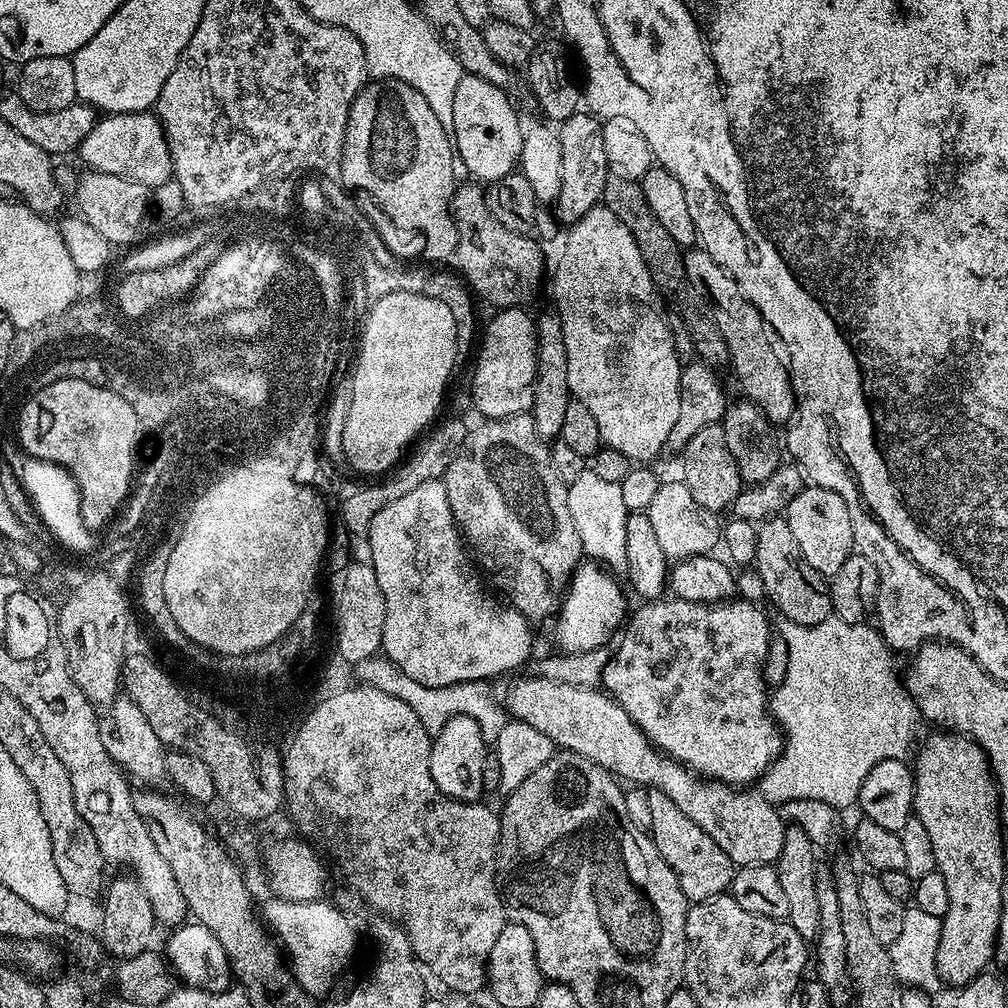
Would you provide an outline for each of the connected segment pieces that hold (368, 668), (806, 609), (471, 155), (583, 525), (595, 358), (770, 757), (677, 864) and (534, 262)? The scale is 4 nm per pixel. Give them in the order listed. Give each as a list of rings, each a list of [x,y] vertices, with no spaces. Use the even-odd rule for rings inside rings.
[[[373,658],[363,660],[354,665],[354,672],[361,685],[371,686],[382,690],[386,694],[394,694],[394,698],[402,698],[414,714],[418,714],[418,722],[426,726],[428,735],[433,737],[439,734],[442,726],[450,722],[450,718],[469,716],[478,722],[480,733],[485,742],[495,742],[498,734],[502,734],[502,726],[506,726],[510,719],[503,703],[492,697],[489,685],[484,682],[473,682],[471,684],[451,684],[450,686],[422,686],[422,682],[414,682],[395,662],[387,658]]]
[[[783,515],[769,516],[757,527],[758,554],[754,570],[762,578],[767,603],[772,603],[783,619],[798,622],[802,626],[814,626],[826,622],[832,615],[832,589],[829,581],[806,558],[798,546],[787,519]]]
[[[467,74],[461,75],[458,87],[454,90],[454,126],[450,129],[450,136],[454,141],[454,152],[463,171],[465,168],[472,175],[469,177],[480,182],[491,182],[515,172],[520,162],[524,137],[522,119],[520,120],[515,106],[512,105],[506,93],[504,88],[486,82],[486,78]]]
[[[585,471],[572,484],[567,485],[567,490],[570,518],[574,518],[574,530],[578,530],[584,556],[613,574],[627,573],[626,522],[630,513],[626,502],[622,502],[620,485],[605,482],[603,478]]]
[[[603,204],[596,205],[574,225],[569,227],[564,246],[560,252],[556,270],[554,272],[554,298],[556,300],[556,315],[562,322],[563,342],[566,345],[566,378],[568,391],[575,399],[580,400],[594,414],[594,422],[598,422],[598,434],[607,447],[613,448],[618,454],[626,454],[626,458],[633,462],[652,462],[660,451],[665,451],[670,430],[674,430],[674,422],[678,422],[678,402],[680,401],[680,369],[681,366],[676,353],[675,342],[668,326],[662,297],[650,278],[645,259],[642,258],[634,236],[613,211]]]
[[[661,598],[641,603],[639,606],[641,608],[633,616],[631,613],[627,617],[622,628],[622,635],[619,637],[619,640],[621,639],[620,645],[617,646],[616,653],[610,656],[610,659],[605,663],[602,677],[603,691],[611,699],[621,704],[626,710],[626,714],[630,714],[630,718],[634,718],[634,722],[646,734],[646,738],[652,743],[653,748],[671,756],[679,764],[691,768],[697,776],[707,778],[712,782],[723,782],[733,786],[755,785],[760,777],[771,768],[775,760],[780,757],[780,753],[784,751],[786,739],[780,730],[780,725],[772,719],[768,710],[770,692],[764,678],[764,662],[770,655],[774,632],[773,629],[772,632],[768,629],[768,620],[764,617],[763,610],[760,609],[760,606],[743,598],[733,598],[718,604],[699,604],[675,598]]]
[[[648,788],[647,794],[650,798],[652,841],[658,846],[662,858],[666,858],[670,870],[674,870],[678,886],[682,886],[682,894],[686,894],[692,904],[701,904],[716,896],[725,895],[731,889],[737,869],[726,850],[722,850],[722,846],[718,846],[718,842],[714,842],[714,838],[710,838],[710,834],[702,830],[702,826],[690,822],[690,818],[686,818],[686,814],[682,814],[682,810],[678,810],[678,806],[674,806],[674,802],[670,802],[666,794],[662,794],[662,790]]]
[[[461,183],[452,193],[452,220],[456,224],[458,234],[454,264],[460,267],[459,275],[466,281],[467,287],[477,297],[480,295],[482,299],[496,304],[497,309],[523,305],[523,300],[530,299],[539,290],[540,279],[544,276],[544,252],[539,248],[541,245],[532,236],[533,241],[528,236],[520,236],[524,234],[517,229],[502,226],[502,222],[498,222],[491,206],[488,205],[485,189],[479,183],[468,183],[472,184]]]

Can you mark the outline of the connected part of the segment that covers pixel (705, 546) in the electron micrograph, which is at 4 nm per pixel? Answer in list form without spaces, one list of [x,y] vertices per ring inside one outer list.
[[[665,479],[660,485],[654,502],[648,507],[648,517],[662,550],[669,561],[685,560],[691,556],[706,556],[713,551],[712,547],[722,540],[722,524],[717,513],[706,510],[694,502],[694,494],[684,485],[683,479]]]

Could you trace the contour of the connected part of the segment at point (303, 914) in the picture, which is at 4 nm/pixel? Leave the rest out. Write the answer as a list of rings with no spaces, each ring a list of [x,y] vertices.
[[[271,898],[271,899],[272,900],[268,900],[265,902],[264,912],[262,908],[262,920],[263,920],[263,923],[267,925],[267,927],[270,929],[271,935],[275,937],[275,939],[278,941],[279,947],[283,949],[283,951],[286,953],[286,960],[287,960],[287,963],[291,967],[292,977],[300,983],[300,985],[302,986],[302,990],[304,992],[307,992],[309,996],[313,998],[327,997],[329,993],[331,993],[328,991],[331,990],[332,983],[334,983],[335,980],[339,978],[340,971],[342,971],[343,968],[347,966],[348,959],[350,959],[351,956],[354,955],[356,952],[355,930],[352,929],[351,926],[348,925],[347,922],[344,921],[343,918],[340,917],[338,913],[336,913],[336,908],[334,905],[327,904],[326,902],[327,899],[321,898],[321,899],[312,900],[312,901],[290,901],[290,900],[284,900],[284,899],[279,899],[279,898]]]

